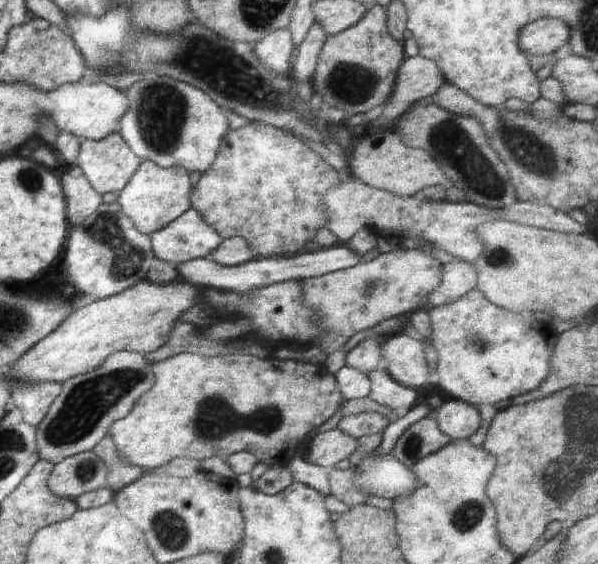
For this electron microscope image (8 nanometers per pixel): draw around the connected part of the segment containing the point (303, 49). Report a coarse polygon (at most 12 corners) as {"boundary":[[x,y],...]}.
{"boundary":[[319,22],[298,45],[289,70],[295,81],[313,77],[327,36]]}

